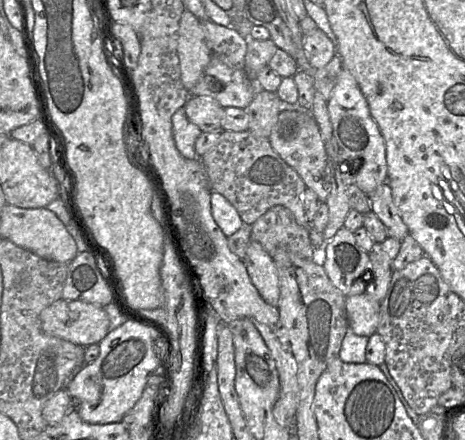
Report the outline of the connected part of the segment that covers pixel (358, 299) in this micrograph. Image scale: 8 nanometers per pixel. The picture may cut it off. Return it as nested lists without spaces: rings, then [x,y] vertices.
[[[367,293],[345,299],[348,327],[358,336],[370,337],[377,332],[380,303]]]

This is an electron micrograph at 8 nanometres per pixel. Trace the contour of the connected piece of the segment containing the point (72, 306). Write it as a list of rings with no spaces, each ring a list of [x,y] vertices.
[[[59,299],[40,313],[41,327],[51,336],[82,347],[99,342],[110,332],[110,320],[104,307]]]

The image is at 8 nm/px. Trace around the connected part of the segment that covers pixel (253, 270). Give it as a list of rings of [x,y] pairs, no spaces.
[[[250,241],[244,258],[248,274],[261,297],[278,307],[280,287],[278,272],[272,256],[257,241]]]

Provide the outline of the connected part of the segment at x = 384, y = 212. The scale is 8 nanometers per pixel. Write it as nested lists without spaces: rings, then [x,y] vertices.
[[[381,184],[368,197],[371,210],[385,226],[388,236],[402,241],[409,231],[394,203],[390,185]]]

